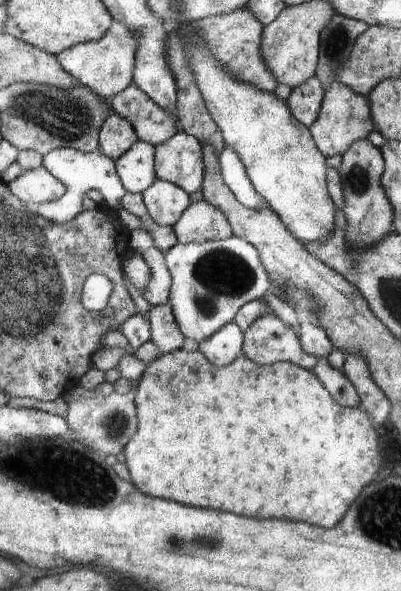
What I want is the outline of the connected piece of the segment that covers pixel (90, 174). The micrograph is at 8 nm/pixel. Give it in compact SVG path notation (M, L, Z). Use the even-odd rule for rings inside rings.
M75 148L56 149L45 156L44 165L68 187L68 191L62 200L53 203L42 203L35 207L37 213L43 215L45 219L51 219L55 223L65 223L77 217L83 211L85 193L93 189L101 191L104 199L110 205L110 209L114 208L120 214L126 215L123 199L127 197L128 191L119 175L118 162L111 159L107 153L103 153L102 149L97 153L87 153Z

